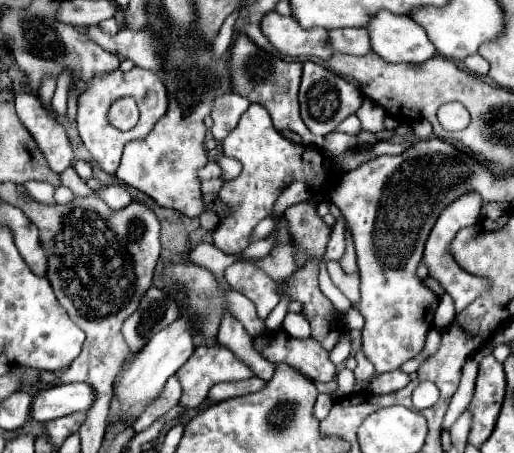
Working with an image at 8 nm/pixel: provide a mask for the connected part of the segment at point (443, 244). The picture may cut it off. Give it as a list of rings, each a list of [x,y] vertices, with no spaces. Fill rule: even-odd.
[[[467,193],[467,195],[463,195],[461,199],[457,199],[457,203],[451,203],[451,205],[441,213],[441,217],[437,219],[437,223],[435,223],[435,227],[431,229],[431,235],[429,235],[427,243],[425,243],[423,263],[427,265],[429,277],[433,277],[435,281],[439,281],[439,285],[453,297],[457,313],[463,311],[463,309],[473,301],[473,297],[479,294],[479,292],[483,292],[489,285],[488,280],[469,275],[469,273],[465,273],[461,267],[457,267],[457,261],[453,261],[453,255],[449,253],[449,243],[453,241],[453,237],[457,235],[457,231],[479,221],[479,217],[481,217],[481,205],[483,205],[483,201],[481,201],[481,197],[479,197],[477,193]]]

